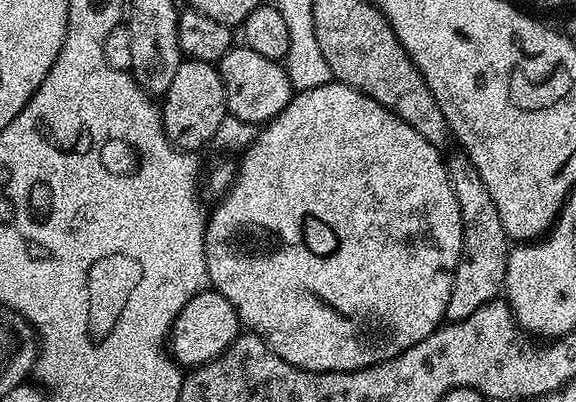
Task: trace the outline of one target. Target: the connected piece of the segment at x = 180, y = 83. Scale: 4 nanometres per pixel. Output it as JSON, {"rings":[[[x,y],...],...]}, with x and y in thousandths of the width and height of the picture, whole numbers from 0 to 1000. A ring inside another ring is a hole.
{"rings":[[[314,149],[292,229],[281,244],[281,289],[285,333],[306,368],[347,376],[352,361],[366,363],[378,316],[398,289],[380,169],[366,152]]]}

